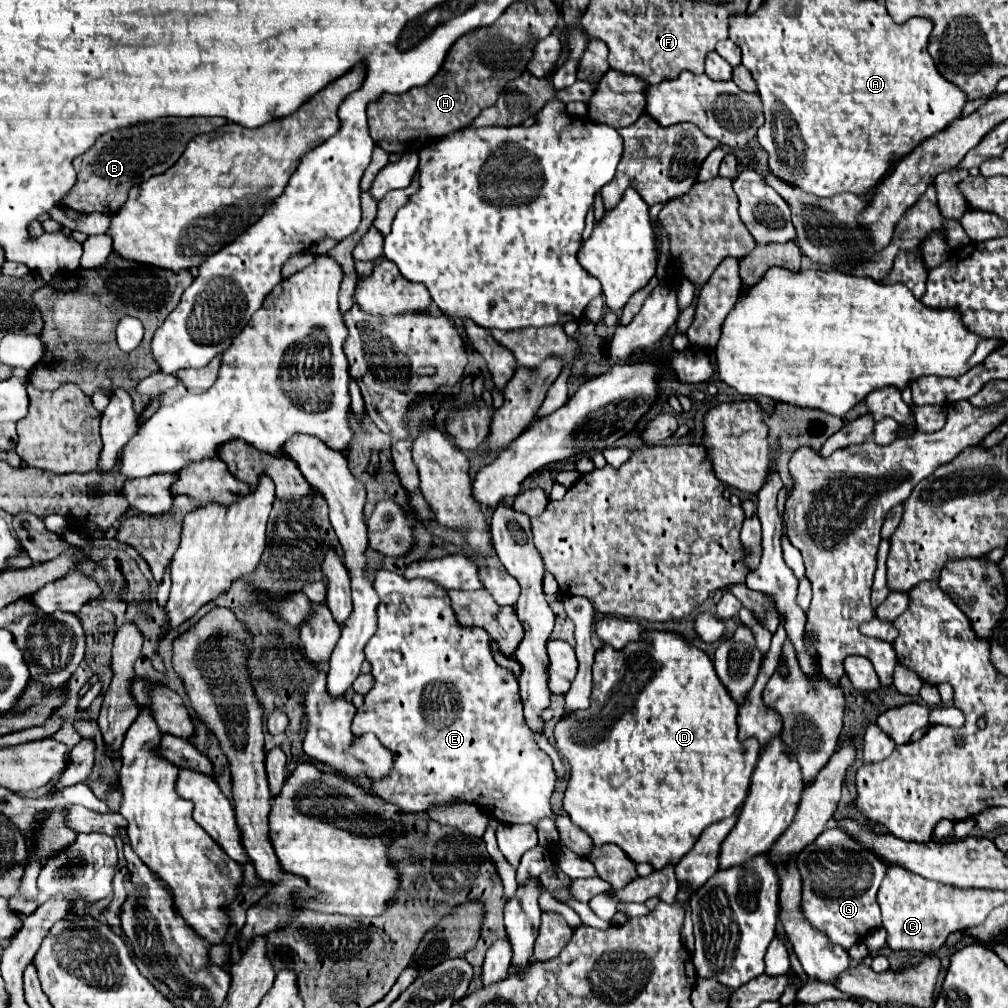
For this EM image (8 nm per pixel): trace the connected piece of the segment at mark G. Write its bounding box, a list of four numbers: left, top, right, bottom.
[797,828,887,948]

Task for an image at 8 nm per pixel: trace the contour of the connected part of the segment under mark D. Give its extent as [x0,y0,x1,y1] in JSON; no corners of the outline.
[555,632,761,870]

